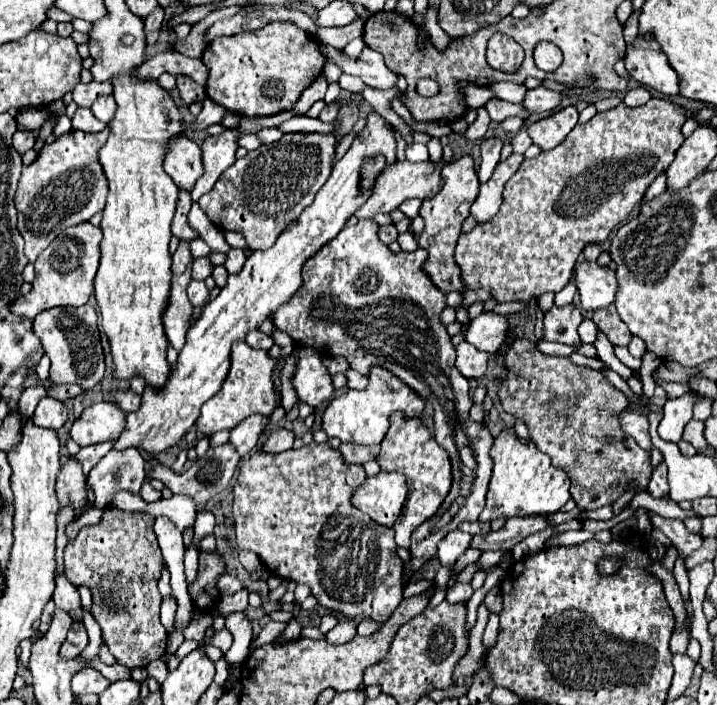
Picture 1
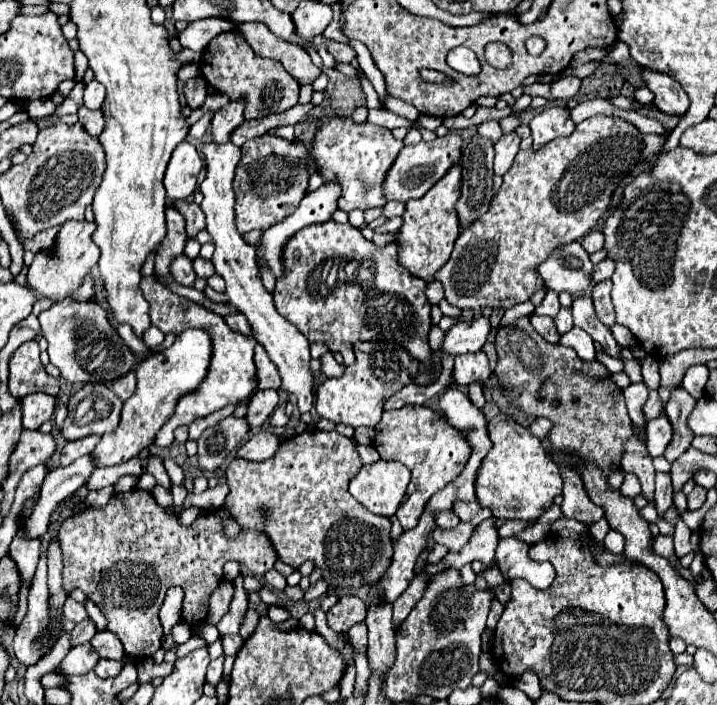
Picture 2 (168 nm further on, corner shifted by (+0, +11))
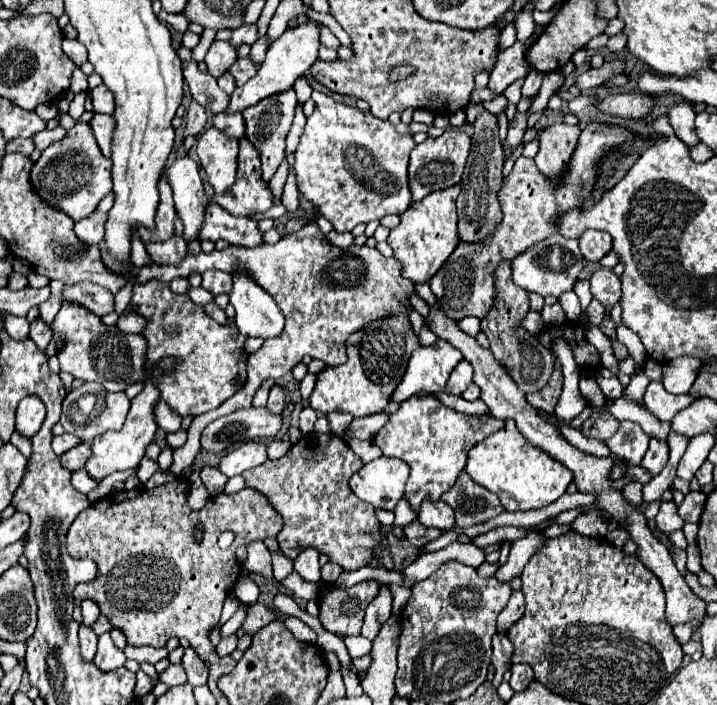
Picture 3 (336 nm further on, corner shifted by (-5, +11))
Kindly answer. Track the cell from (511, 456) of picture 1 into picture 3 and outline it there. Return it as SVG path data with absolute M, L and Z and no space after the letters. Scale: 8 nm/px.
M507 420L503 430L491 434L469 450L465 470L477 484L495 492L503 508L509 512L543 508L565 494L573 480L573 474L561 462L549 458L543 450L529 446L513 420Z

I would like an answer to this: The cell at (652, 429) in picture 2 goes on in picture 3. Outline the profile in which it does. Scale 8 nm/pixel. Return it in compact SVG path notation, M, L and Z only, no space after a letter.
M651 440L649 444L649 450L645 452L643 460L641 460L641 468L645 468L651 476L657 476L657 472L661 472L661 468L665 466L667 462L667 456L669 456L669 448L665 442L659 442L659 440Z

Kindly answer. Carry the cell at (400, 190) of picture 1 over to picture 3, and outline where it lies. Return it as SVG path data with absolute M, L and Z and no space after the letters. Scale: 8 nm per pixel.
M445 130L439 138L427 138L423 144L417 144L411 150L409 160L409 186L413 200L421 200L435 190L445 190L461 182L463 168L471 150L471 136L461 130Z

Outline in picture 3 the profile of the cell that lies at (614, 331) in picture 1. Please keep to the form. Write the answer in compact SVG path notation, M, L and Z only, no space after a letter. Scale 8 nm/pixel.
M599 268L591 276L591 294L607 308L611 310L619 298L621 298L621 280L619 276L609 268Z

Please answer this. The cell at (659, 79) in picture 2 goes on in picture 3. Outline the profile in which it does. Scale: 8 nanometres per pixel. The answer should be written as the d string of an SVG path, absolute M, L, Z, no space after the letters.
M681 102L681 104L675 104L669 108L669 124L675 130L675 136L687 148L693 148L695 144L699 144L699 138L693 128L693 120L695 120L695 112L689 102Z

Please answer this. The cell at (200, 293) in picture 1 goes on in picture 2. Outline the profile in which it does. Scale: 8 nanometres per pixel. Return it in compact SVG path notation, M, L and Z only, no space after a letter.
M180 256L180 260L172 262L172 276L180 286L192 286L196 274L192 270L192 260L188 256Z

